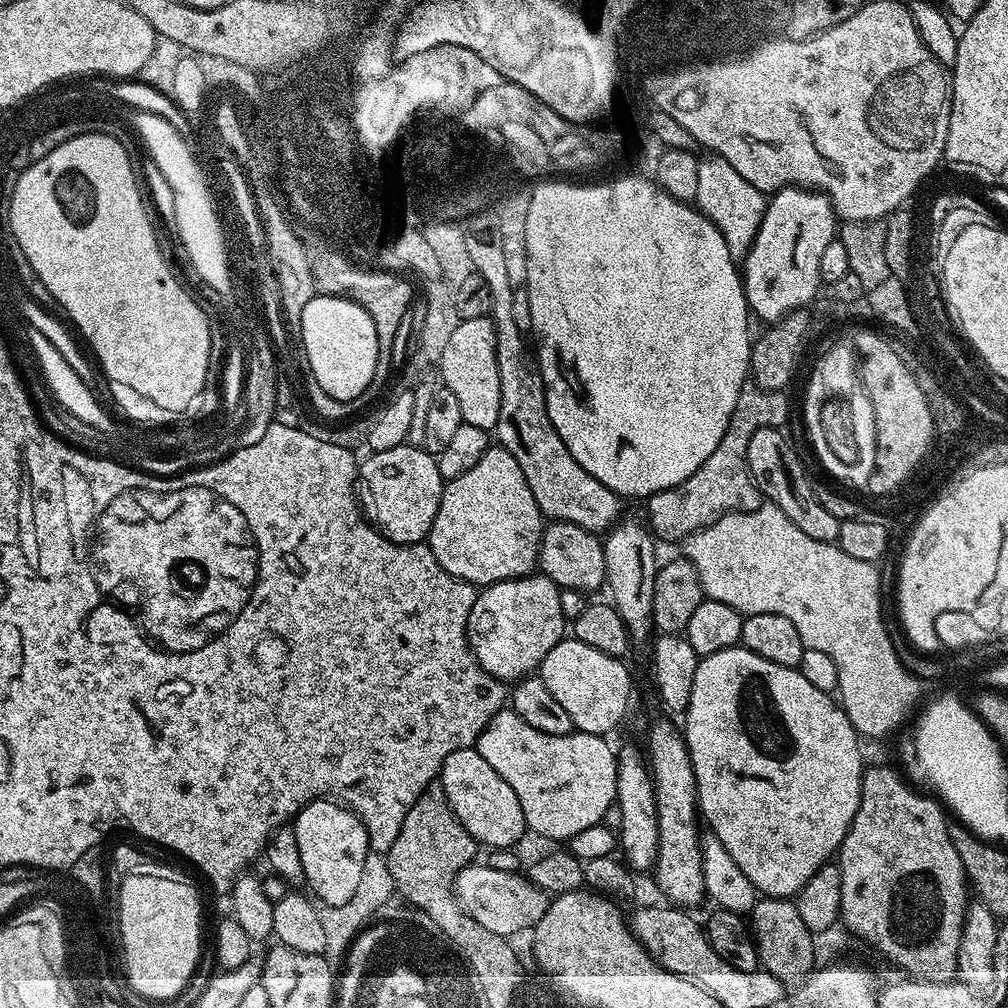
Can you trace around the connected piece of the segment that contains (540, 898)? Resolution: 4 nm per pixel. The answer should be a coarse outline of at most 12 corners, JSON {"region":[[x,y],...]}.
{"region":[[473,862],[454,893],[474,922],[505,938],[546,914],[549,893]]}

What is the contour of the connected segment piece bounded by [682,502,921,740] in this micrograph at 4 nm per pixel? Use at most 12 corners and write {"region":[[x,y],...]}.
{"region":[[778,506],[683,541],[707,599],[782,614],[880,740],[921,703],[880,572]]}

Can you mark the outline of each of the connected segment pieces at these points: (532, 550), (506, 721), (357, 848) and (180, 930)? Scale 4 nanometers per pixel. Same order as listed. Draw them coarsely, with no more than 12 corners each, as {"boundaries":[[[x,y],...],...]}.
{"boundaries":[[[499,446],[445,483],[426,543],[487,586],[537,571],[540,514]],[[492,715],[474,747],[525,825],[568,842],[616,802],[605,737]],[[331,798],[294,827],[304,878],[343,907],[370,853],[366,826]],[[187,879],[120,880],[126,970],[169,1000],[200,961]]]}

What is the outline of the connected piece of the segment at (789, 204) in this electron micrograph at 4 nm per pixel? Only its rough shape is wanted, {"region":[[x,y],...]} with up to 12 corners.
{"region":[[823,192],[771,193],[742,261],[751,315],[775,322],[822,288],[838,217]]}

